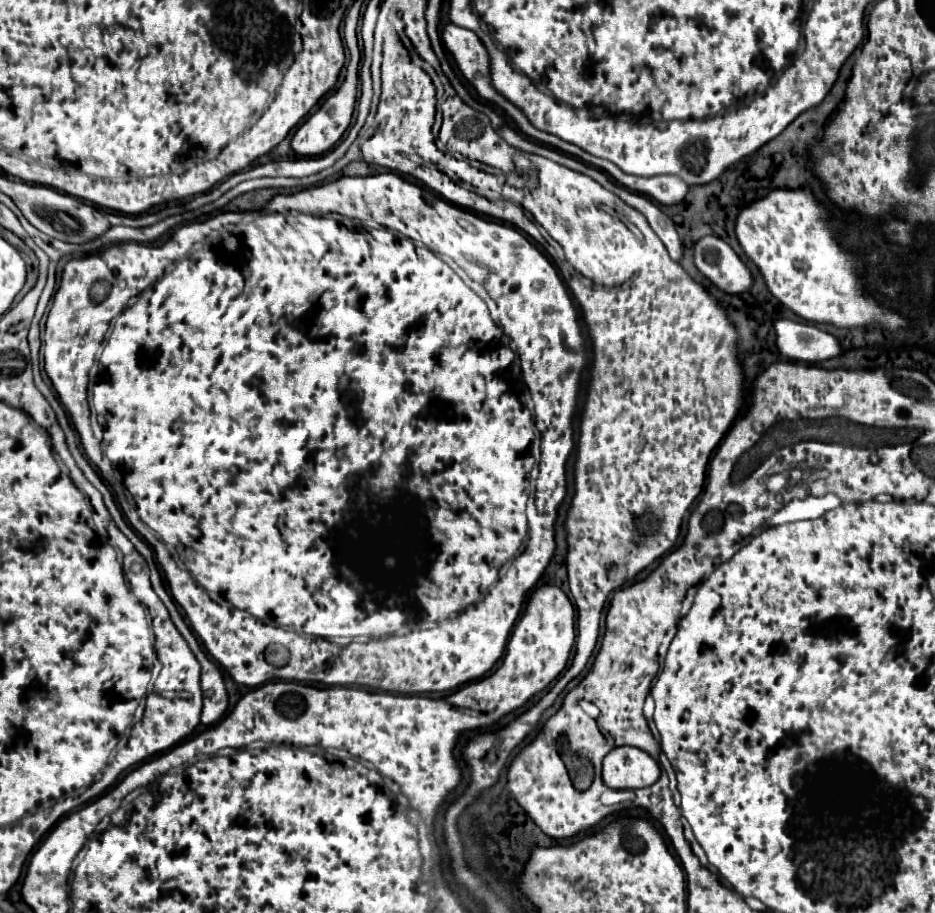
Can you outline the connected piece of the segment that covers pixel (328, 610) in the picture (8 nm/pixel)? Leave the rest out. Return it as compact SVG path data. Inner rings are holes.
M386 172L386 174L378 174L378 176L366 176L366 178L338 178L338 180L334 180L334 182L330 182L330 184L324 184L324 185L321 185L321 186L312 186L312 187L310 187L310 188L306 188L306 189L304 189L304 190L302 190L302 191L299 191L299 192L297 192L297 193L296 193L296 194L291 194L291 195L277 195L277 196L275 196L275 197L274 197L274 198L273 198L273 199L272 199L272 200L270 200L270 201L269 201L269 203L268 203L268 204L267 204L267 205L265 205L265 206L264 206L264 207L263 207L263 208L261 208L261 209L255 209L255 210L249 210L249 211L242 211L242 212L232 212L232 211L228 211L228 212L224 212L224 213L221 213L221 214L220 214L220 215L217 215L217 216L214 216L214 217L212 217L212 219L209 219L209 220L206 220L206 221L204 221L204 222L200 222L200 223L192 223L192 224L188 224L188 225L184 225L184 226L181 226L181 227L180 227L180 228L178 228L178 229L177 229L177 230L176 230L176 231L175 231L175 232L174 232L174 233L173 233L173 235L172 235L172 237L171 237L171 238L170 238L170 239L168 239L168 240L167 240L167 241L166 241L166 242L165 242L165 243L164 243L164 244L162 244L162 246L146 246L146 244L136 244L136 242L122 242L122 244L112 244L112 246L108 246L108 248L104 248L104 250L102 250L102 252L98 252L98 254L90 254L90 256L84 256L84 258L72 258L72 259L70 259L70 260L68 260L68 262L66 262L66 266L64 266L64 272L62 272L62 280L60 280L60 286L58 286L58 292L56 292L56 296L54 296L54 302L52 302L52 308L50 308L50 314L48 314L48 320L46 320L46 330L44 330L44 370L45 370L45 372L46 372L46 374L47 374L47 375L48 375L48 378L50 378L50 380L52 380L52 386L54 386L54 390L56 390L56 392L58 392L58 400L60 400L60 404L62 404L62 406L64 406L64 410L66 410L66 412L68 412L68 416L70 416L70 418L72 418L72 422L74 422L74 426L76 426L76 430L78 430L78 434L80 434L80 440L82 440L82 448L84 448L84 452L86 452L86 456L88 456L88 458L98 458L98 454L96 454L96 448L100 448L100 452L102 452L102 456L104 456L104 458L106 458L106 456L108 456L108 460L110 460L110 462L112 462L112 464L114 464L114 466L116 466L116 470L118 470L118 471L117 471L117 473L115 473L115 474L114 474L114 477L113 477L113 479L112 479L112 480L111 480L111 483L110 483L110 486L111 486L111 489L112 489L112 492L114 492L114 495L115 495L115 497L116 497L116 500L117 500L117 502L118 502L118 503L119 503L119 505L120 505L120 507L121 507L121 510L122 510L122 513L123 513L123 515L124 515L124 517L125 517L125 518L127 518L127 521L128 521L128 523L129 523L129 524L130 524L130 526L131 526L131 527L132 527L132 528L133 528L133 529L134 529L134 530L135 530L135 531L136 531L136 532L137 532L137 533L138 533L138 534L140 534L140 535L141 535L141 536L142 536L142 538L143 538L143 539L144 539L144 541L145 541L145 542L146 542L146 543L147 543L147 544L150 544L150 546L152 546L152 548L154 548L154 552L156 552L156 560L158 560L158 564L160 564L160 568L162 568L162 572L164 572L164 576L166 576L166 582L168 582L168 588L170 588L170 592L172 592L172 596L174 596L174 600L176 600L176 602L178 602L178 604L180 604L180 606L182 606L182 608L184 608L184 612L186 612L186 616L188 616L188 620L190 620L190 626L192 626L192 628L194 628L194 630L196 630L196 634L198 634L198 636L200 636L200 640L202 640L202 644L204 644L204 646L206 646L206 650L208 650L208 652L210 652L210 656L212 656L212 658L214 658L214 660L216 660L216 662L218 662L218 664L220 664L220 666L222 666L222 668L224 668L224 670L226 670L226 672L228 672L228 674L230 674L230 676L232 676L232 680L234 680L234 682L238 682L238 684L244 684L244 686L260 686L260 684L266 684L266 682L270 682L270 680L272 680L272 678L276 678L276 672L278 672L278 680L284 680L284 682L318 682L318 684L326 684L326 686L366 686L366 688L374 688L374 690L382 690L382 692L394 692L394 694L426 694L426 692L446 692L446 690L454 690L454 688L458 688L458 686L462 686L462 684L466 684L466 682L474 682L474 680L478 680L478 678L482 678L482 676L484 676L484 674L486 674L486 672L490 672L490 668L492 668L492 666L494 666L494 664L496 664L496 662L498 662L498 658L500 658L500 656L502 656L502 654L504 654L504 648L506 648L506 640L508 640L508 634L510 634L510 630L512 630L512 626L514 626L514 622L516 622L516 618L518 618L518 614L520 614L520 610L522 610L522 602L524 602L524 596L526 596L526 594L528 594L528 592L530 592L530 590L532 590L532 588L534 588L534 584L536 584L536 582L538 582L538 578L540 578L540 576L542 576L542 574L544 574L544 570L546 570L546 566L548 566L548 564L550 564L550 560L552 560L552 556L554 556L554 550L556 550L556 542L554 542L554 524L556 524L556 518L558 518L558 508L560 508L560 504L562 504L562 502L564 502L564 498L566 498L566 458L568 458L568 456L570 456L570 454L572 454L572 448L574 448L574 430L572 430L572 414L574 414L574 412L576 412L576 410L578 410L578 402L580 402L580 388L582 388L582 382L580 382L580 380L582 380L582 374L584 374L584 368L586 368L586 364L588 364L588 348L586 348L586 336L584 336L584 324L582 324L582 320L580 320L580 318L578 318L578 310L576 310L576 306L574 306L574 302L572 302L572 298L570 298L570 292L566 292L566 286L564 286L564 280L562 280L562 278L560 278L560 272L558 272L558 268L556 268L556 266L554 266L554 264L552 264L552 262L550 262L550 260L548 260L548 256L546 256L546 254L542 254L542 252L540 252L540 250L538 250L538 246L536 246L536 244L532 244L532 242L530 242L530 240L528 240L528 236L526 236L526 234L522 234L522 232L520 232L520 230L516 230L516 228L512 228L512 226L508 226L508 224L502 224L502 222L494 222L494 220L484 220L484 218L482 218L482 216L478 216L478 214L474 214L474 212L470 212L470 210L466 210L466 208L460 208L460 206L456 206L456 204L450 204L450 202L448 202L448 200L444 200L444 198L442 198L442 196L438 196L438 194L436 194L436 192L434 192L434 190L430 190L430 188L422 188L422 186L418 186L418 184L414 184L414 182L410 182L410 180L406 180L406 178L402 178L402 176L400 176L400 174L394 174L394 172ZM461 268L462 268L462 270L464 270L464 272L466 272L466 274L468 274L468 276L470 276L470 278L472 278L472 280L474 280L474 282L478 282L478 284L482 284L482 286L473 286L473 291L474 291L474 292L472 292L472 290L470 290L470 288L468 288L468 286L466 286L466 284L464 284L464 282L462 282L462 278L460 278L460 276L461 276ZM516 354L520 354L520 359L514 359L514 358L515 358L515 356L516 356ZM530 478L531 478L531 488L532 488L532 490L533 490L533 491L534 491L534 492L536 492L536 493L534 493L534 496L536 496L536 504L535 504L535 500L528 500L528 499L527 499L527 508L526 508L526 498L528 498L528 494L530 494ZM436 504L438 504L438 528L436 528L436 530L430 530L430 528L428 528L428 526L426 526L426 524L428 524L428 522L430 522L430 512L432 512L432 510L434 510L434 512L436 512ZM510 558L514 558L514 559L513 559L513 560L512 560L512 563L511 563L511 566L510 566L510 570L508 570L508 572L510 572L510 574L506 574L506 576L504 576L504 578L500 578L500 580L498 580L498 576L500 576L500 570L502 570L502 564L504 564L504 562L508 562L508 560L510 560ZM420 612L422 612L422 614L424 614L424 616L426 616L426 620L434 620L434 618L436 618L436 614L438 614L438 612L440 612L440 618L450 618L450 616L452 616L452 614L460 614L460 618L452 618L452 620L444 620L444 622L440 622L440 626L436 626L436 628L430 628L430 630L427 630L427 627L425 627L425 626L424 626L424 627L423 627L423 625L422 625L422 627L421 627L421 626L420 626L420 625L418 625L418 624L419 624L419 622L417 622L417 618L418 618L418 614L420 614ZM268 646L272 646L272 648L274 648L274 650L272 650L272 652L270 652L270 662L268 662L268 660L266 660L266 650L268 650Z

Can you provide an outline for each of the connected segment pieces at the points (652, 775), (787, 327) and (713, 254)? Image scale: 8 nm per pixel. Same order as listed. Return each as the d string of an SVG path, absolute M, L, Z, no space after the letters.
M622 746L606 754L602 762L602 782L612 790L638 790L652 786L660 776L660 766L640 748Z
M774 320L776 348L788 360L800 362L822 362L842 354L838 340L808 322L796 320Z
M704 236L694 244L694 266L726 294L742 294L752 286L750 270L718 236Z

